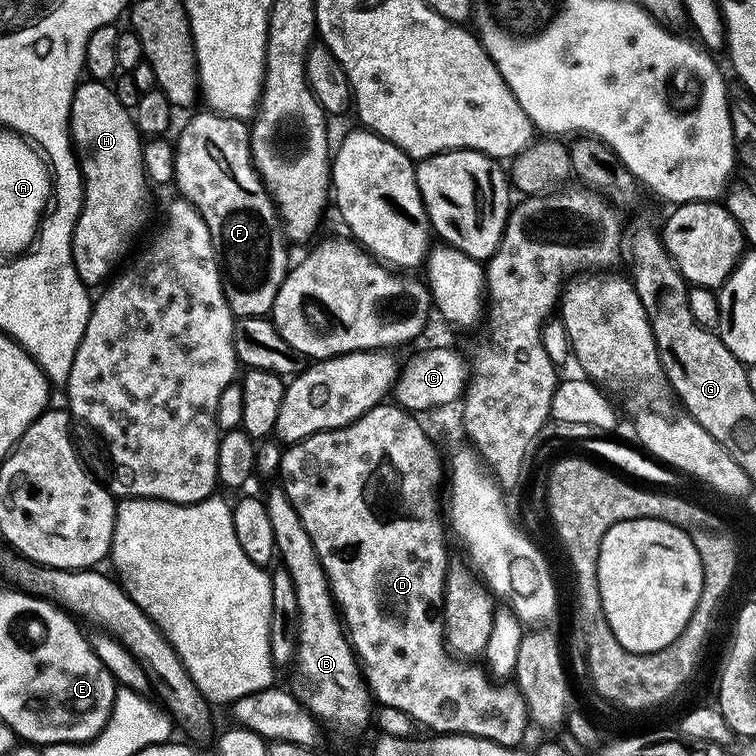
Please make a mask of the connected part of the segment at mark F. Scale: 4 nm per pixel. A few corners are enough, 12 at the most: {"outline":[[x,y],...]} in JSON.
{"outline":[[200,113],[174,188],[210,230],[233,317],[267,317],[288,274],[245,121]]}

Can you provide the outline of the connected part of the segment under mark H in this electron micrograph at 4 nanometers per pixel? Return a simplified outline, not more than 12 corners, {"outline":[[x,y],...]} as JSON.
{"outline":[[105,81],[76,86],[72,239],[103,285],[148,220],[142,133]]}

